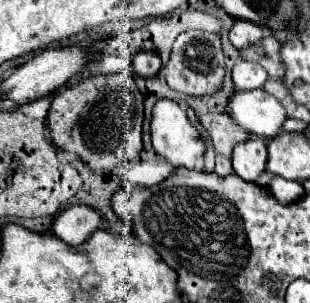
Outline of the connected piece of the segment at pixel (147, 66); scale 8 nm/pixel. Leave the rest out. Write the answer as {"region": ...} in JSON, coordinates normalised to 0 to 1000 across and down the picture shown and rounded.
{"region":[[[458,168],[432,188],[432,241],[458,261],[477,261],[477,254],[503,254],[523,228],[523,201],[510,182],[497,182],[490,168]]]}

